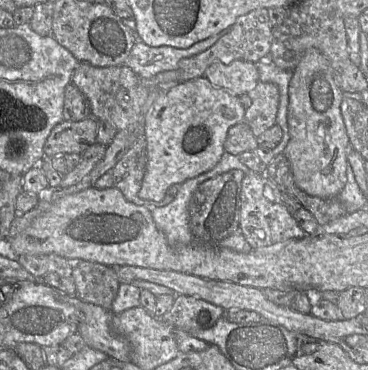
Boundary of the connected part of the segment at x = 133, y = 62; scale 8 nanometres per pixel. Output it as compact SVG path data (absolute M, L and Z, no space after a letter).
M229 28L224 29L186 49L178 49L172 46L151 47L138 39L135 41L124 65L128 66L140 78L151 78L164 71L177 70L180 60L205 51L229 30Z

